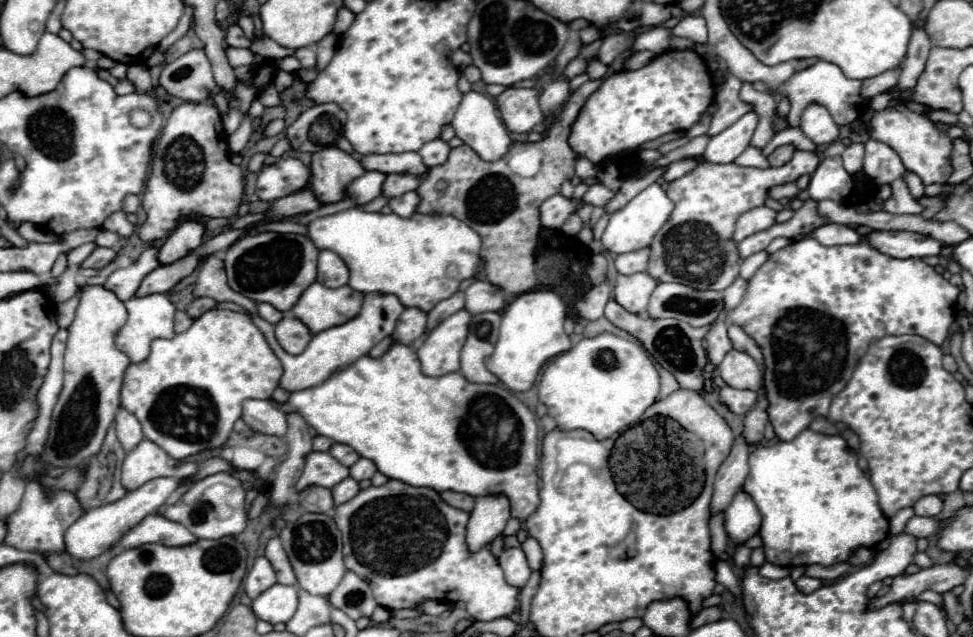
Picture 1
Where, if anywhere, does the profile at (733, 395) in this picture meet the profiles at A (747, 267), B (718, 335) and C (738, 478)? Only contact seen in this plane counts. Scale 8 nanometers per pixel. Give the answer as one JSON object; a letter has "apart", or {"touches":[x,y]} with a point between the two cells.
{"A":"apart","B":"apart","C":"apart"}

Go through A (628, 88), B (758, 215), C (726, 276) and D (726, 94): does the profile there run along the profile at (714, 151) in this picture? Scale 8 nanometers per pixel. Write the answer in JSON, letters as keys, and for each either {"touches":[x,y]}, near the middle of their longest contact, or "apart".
{"A":"apart","B":"apart","C":{"touches":[716,163]},"D":{"touches":[731,123]}}

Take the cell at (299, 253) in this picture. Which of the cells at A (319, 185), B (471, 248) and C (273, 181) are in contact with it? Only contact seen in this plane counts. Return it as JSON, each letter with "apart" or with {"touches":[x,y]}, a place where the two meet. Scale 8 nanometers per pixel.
{"A":"apart","B":{"touches":[312,242]},"C":"apart"}

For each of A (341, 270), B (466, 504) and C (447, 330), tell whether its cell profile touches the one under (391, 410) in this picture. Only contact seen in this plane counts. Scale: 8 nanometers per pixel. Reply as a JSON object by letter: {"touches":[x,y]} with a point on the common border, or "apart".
{"A":"apart","B":{"touches":[459,491]},"C":{"touches":[431,375]}}

